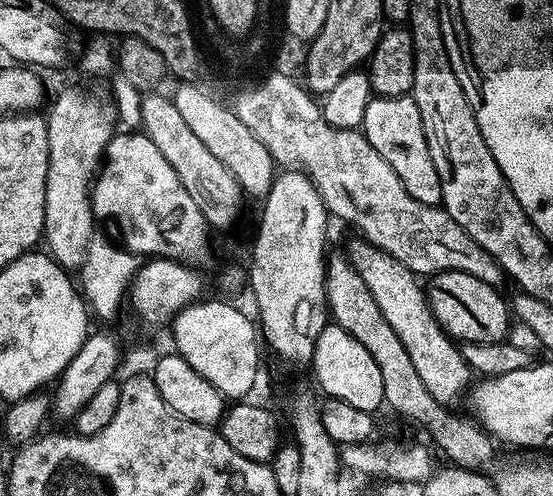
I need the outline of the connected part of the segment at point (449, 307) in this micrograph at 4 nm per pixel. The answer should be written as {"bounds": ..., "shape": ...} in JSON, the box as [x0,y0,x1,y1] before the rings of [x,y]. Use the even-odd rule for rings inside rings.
{"bounds":[426,270,513,344],"shape":[[[446,270],[434,275],[426,283],[427,303],[431,306],[433,316],[441,324],[441,328],[456,343],[493,344],[504,341],[510,335],[513,325],[513,311],[506,297],[502,298],[496,287],[485,284],[485,280],[477,280],[477,276],[469,276],[469,272]]]}

